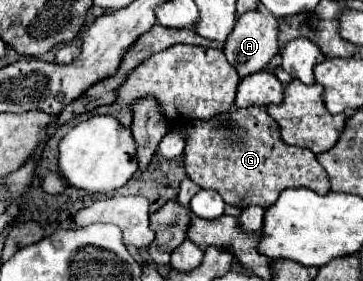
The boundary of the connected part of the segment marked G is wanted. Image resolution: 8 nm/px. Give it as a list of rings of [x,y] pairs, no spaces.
[[[232,108],[228,112],[220,112],[218,116],[210,120],[194,120],[190,126],[186,126],[188,138],[186,138],[186,148],[184,148],[184,170],[186,176],[196,182],[200,188],[216,190],[224,198],[226,204],[246,208],[246,206],[262,206],[268,208],[276,202],[280,192],[284,188],[298,188],[298,186],[308,186],[318,194],[330,192],[330,180],[326,176],[326,170],[318,164],[316,156],[308,148],[300,146],[290,146],[284,144],[280,138],[280,128],[278,124],[268,116],[266,108]]]

